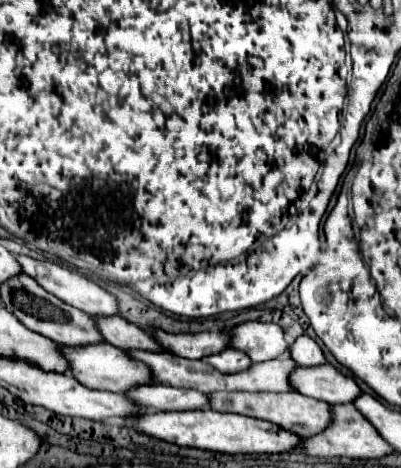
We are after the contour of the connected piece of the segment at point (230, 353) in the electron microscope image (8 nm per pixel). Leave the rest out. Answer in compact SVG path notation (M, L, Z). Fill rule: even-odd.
M228 348L220 354L212 354L212 356L206 356L204 362L212 364L218 372L224 372L224 374L234 374L234 372L242 372L244 368L248 368L252 364L252 360L248 358L246 352L240 352L236 348Z

